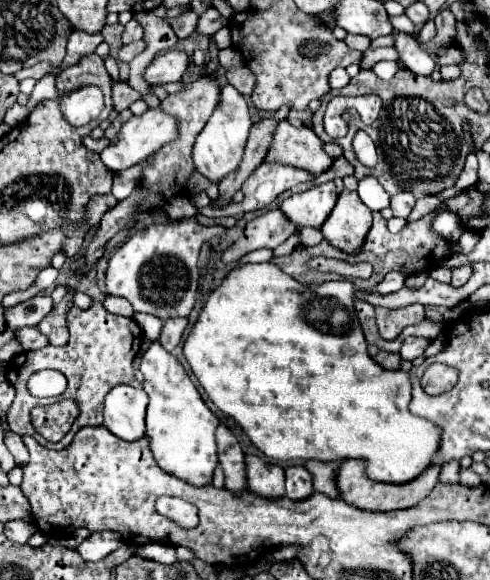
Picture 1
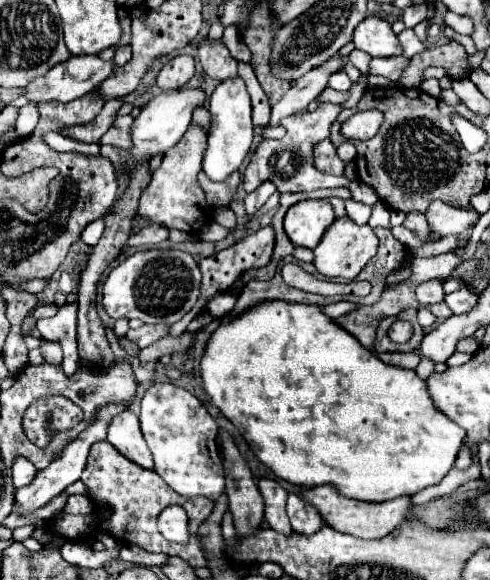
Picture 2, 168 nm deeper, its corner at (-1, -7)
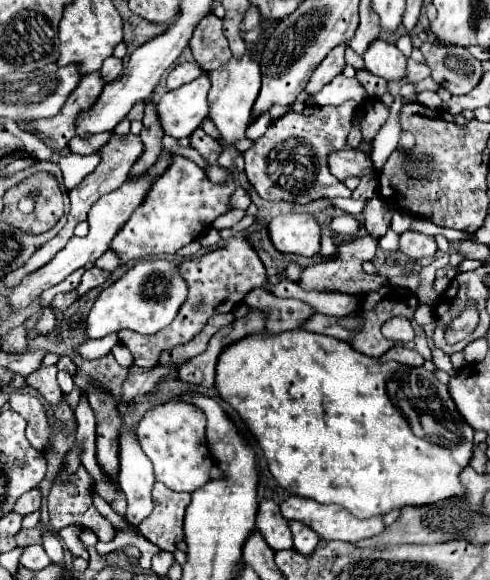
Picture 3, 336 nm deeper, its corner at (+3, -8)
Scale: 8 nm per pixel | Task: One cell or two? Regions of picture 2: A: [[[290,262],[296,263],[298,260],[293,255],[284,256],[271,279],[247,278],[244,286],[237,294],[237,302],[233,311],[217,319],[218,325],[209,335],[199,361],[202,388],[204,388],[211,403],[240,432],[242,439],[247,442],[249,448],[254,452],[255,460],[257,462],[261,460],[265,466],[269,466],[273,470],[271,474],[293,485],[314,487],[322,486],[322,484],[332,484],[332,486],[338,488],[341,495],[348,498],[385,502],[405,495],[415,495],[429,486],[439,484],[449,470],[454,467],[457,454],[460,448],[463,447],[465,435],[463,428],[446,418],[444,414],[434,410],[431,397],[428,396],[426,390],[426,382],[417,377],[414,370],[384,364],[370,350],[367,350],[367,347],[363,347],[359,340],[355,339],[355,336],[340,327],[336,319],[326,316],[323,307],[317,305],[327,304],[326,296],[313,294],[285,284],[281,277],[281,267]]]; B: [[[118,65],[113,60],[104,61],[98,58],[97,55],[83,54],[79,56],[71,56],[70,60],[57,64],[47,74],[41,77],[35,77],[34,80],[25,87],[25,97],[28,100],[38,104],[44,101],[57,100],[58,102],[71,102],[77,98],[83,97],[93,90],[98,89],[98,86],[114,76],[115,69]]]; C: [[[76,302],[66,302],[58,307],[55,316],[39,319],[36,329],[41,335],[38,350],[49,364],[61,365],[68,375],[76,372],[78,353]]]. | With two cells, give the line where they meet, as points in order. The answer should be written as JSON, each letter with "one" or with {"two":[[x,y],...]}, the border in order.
{"A":{"two":[[316,304],[280,298],[267,298],[250,305],[236,315],[230,314]]},"B":"one","C":{"two":[[42,338],[51,339],[61,349],[63,356],[60,364]]}}

